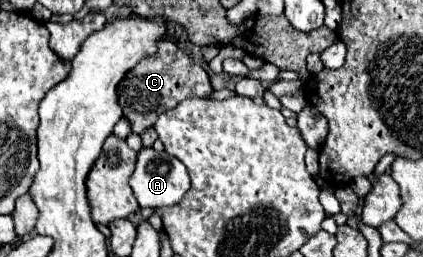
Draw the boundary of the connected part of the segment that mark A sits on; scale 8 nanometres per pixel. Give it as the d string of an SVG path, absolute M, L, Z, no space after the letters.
M143 148L139 152L137 166L135 166L135 172L131 174L129 184L133 188L133 194L139 202L139 206L149 206L149 208L173 206L189 190L189 174L187 174L185 166L177 158L169 156L167 152L155 152L153 148Z

